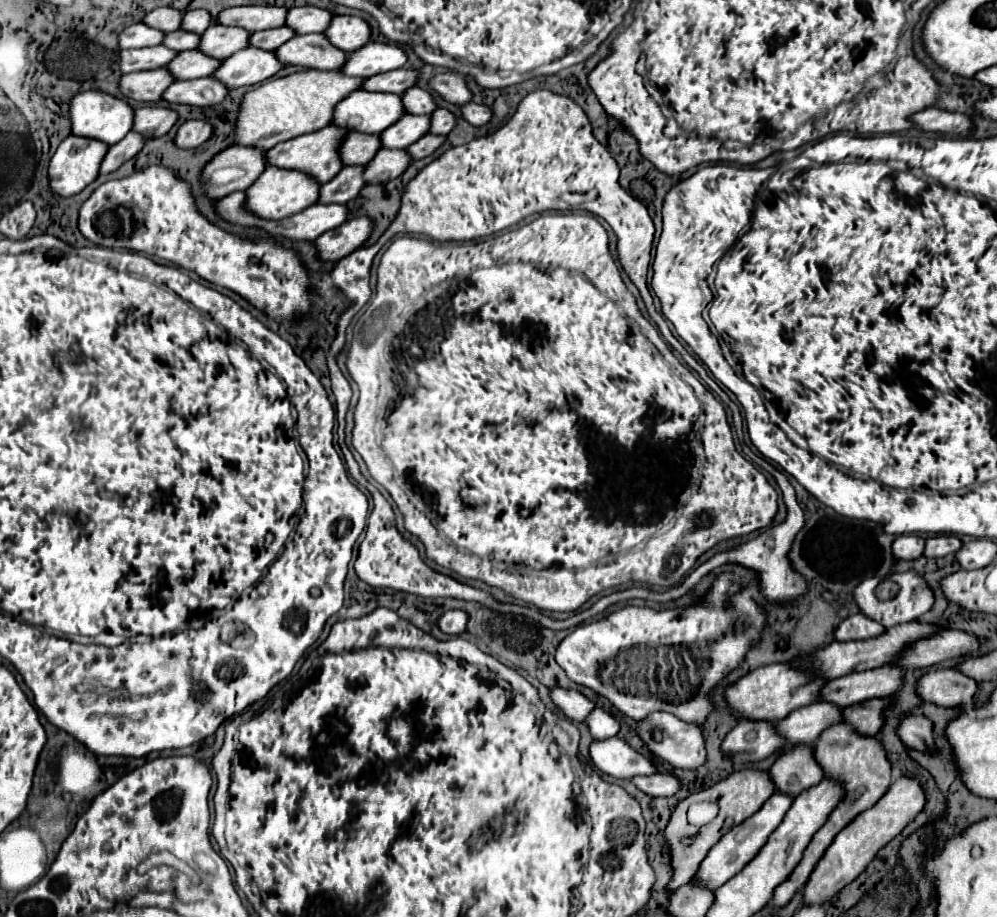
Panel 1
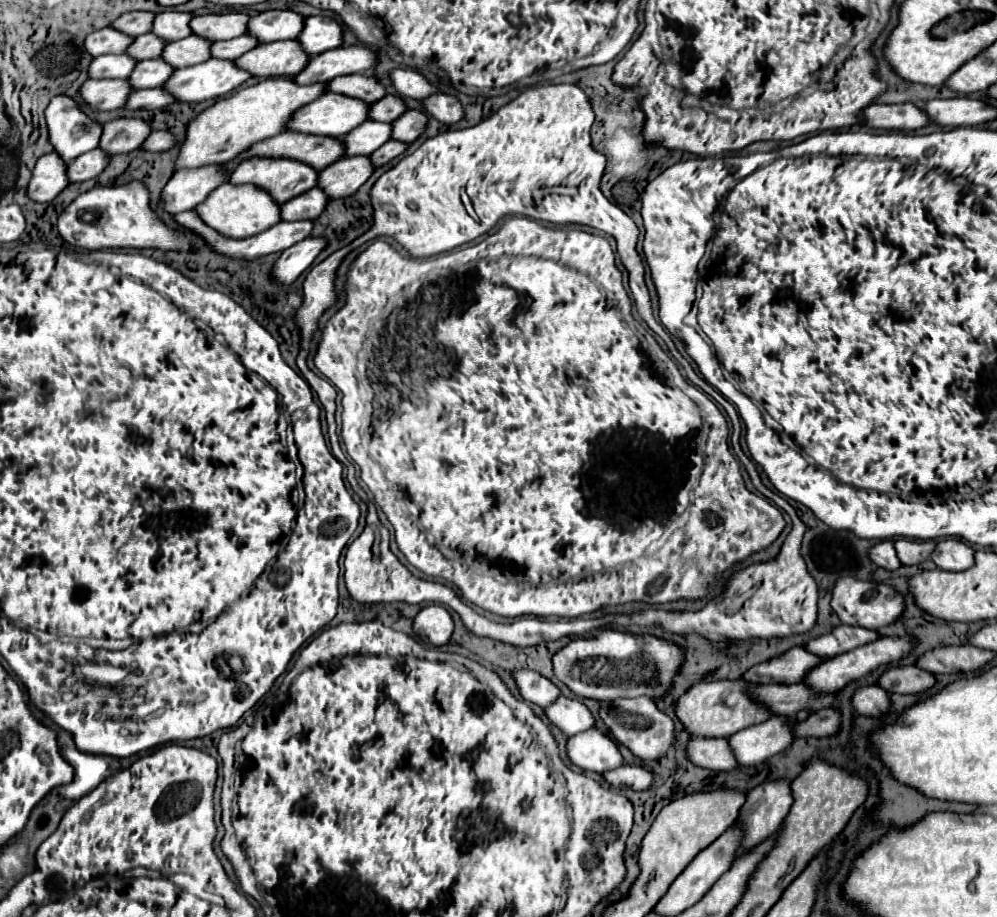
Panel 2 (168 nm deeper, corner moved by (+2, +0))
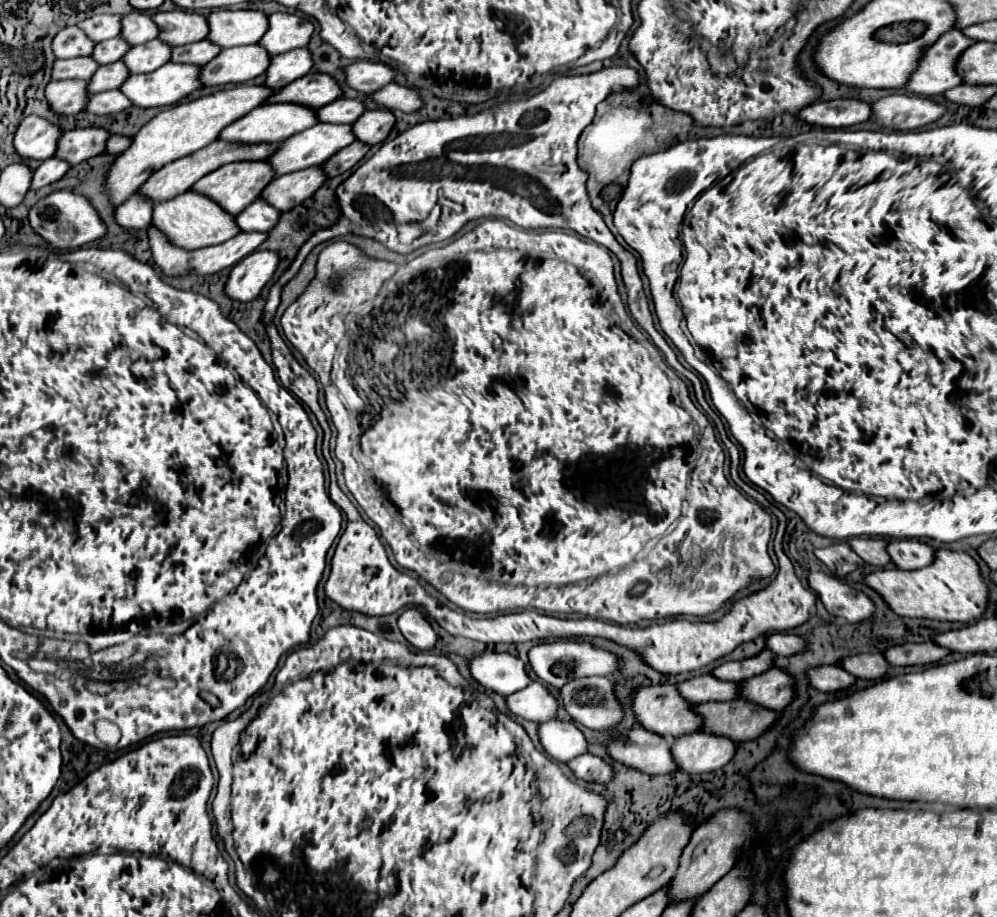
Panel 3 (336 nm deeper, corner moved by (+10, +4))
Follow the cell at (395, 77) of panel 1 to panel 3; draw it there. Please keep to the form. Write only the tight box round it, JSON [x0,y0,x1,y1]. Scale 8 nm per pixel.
[266,73,342,107]

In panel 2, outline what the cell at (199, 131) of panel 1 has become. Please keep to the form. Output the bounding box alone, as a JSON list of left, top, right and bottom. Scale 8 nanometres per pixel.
[144,131,178,151]

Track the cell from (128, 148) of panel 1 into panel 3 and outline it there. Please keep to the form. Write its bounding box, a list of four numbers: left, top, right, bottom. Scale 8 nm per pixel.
[30,159,68,189]

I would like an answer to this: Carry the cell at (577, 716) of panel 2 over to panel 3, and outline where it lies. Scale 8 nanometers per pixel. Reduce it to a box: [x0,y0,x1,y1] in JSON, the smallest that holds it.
[506,683,556,723]

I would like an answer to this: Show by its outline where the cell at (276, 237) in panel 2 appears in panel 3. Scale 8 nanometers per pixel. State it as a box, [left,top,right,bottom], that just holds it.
[148,227,266,275]

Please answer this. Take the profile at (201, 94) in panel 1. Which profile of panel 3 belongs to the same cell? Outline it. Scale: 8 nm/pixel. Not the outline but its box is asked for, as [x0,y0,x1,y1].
[84,91,132,115]

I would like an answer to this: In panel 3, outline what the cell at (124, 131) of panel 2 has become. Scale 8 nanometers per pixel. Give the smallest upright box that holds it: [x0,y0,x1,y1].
[54,127,110,165]

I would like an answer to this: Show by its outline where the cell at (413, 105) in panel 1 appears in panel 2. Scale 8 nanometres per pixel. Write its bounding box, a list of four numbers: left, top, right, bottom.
[370,95,408,123]

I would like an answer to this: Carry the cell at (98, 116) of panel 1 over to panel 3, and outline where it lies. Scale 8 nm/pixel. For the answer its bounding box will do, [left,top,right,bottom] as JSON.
[14,115,60,161]

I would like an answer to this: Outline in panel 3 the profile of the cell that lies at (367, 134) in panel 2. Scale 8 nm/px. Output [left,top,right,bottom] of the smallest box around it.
[266,123,356,175]

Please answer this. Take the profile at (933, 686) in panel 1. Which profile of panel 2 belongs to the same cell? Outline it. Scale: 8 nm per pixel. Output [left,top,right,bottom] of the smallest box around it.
[880,667,936,695]

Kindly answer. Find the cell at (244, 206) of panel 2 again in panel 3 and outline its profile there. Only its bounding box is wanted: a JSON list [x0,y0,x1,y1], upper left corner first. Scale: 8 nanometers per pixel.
[150,191,240,251]

